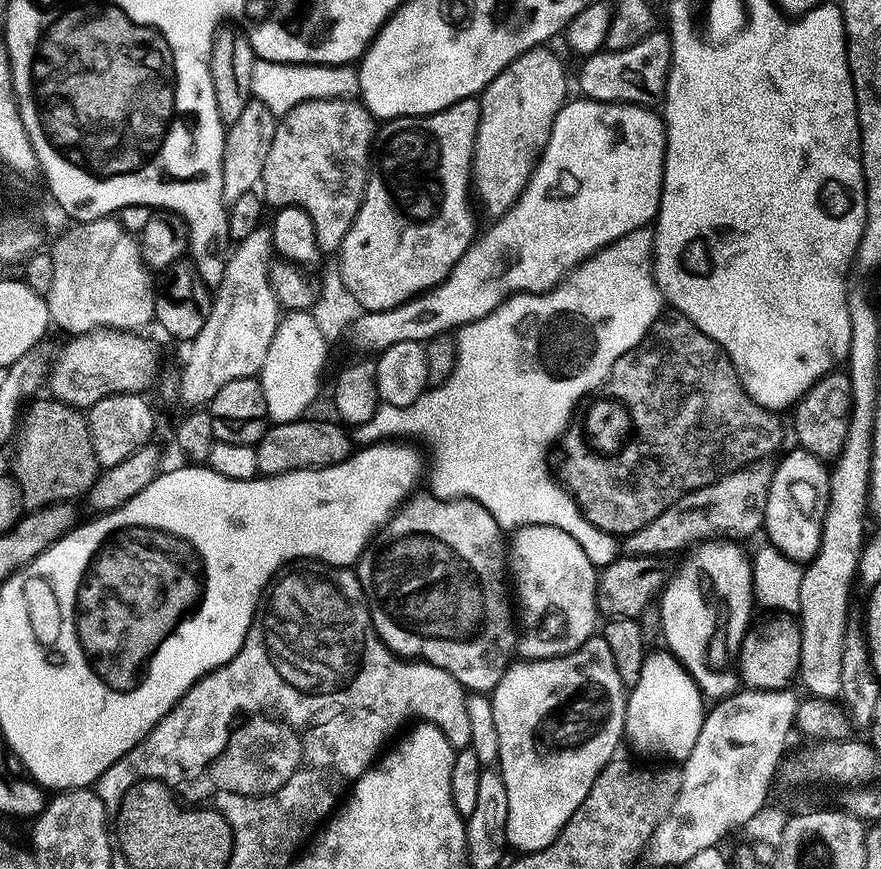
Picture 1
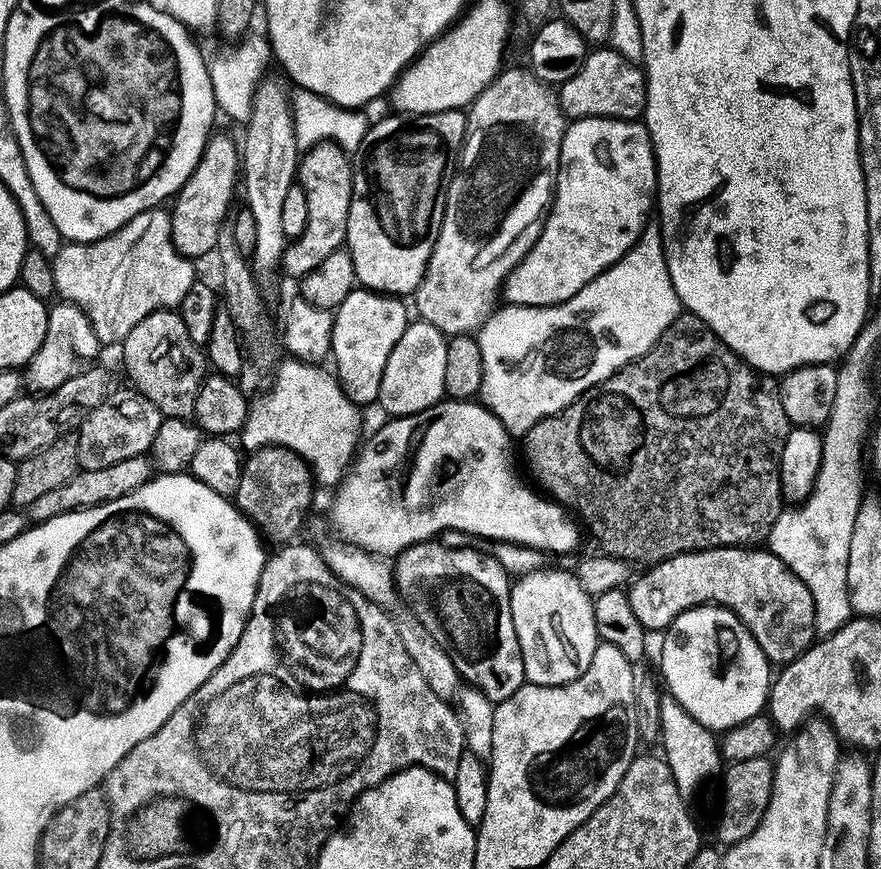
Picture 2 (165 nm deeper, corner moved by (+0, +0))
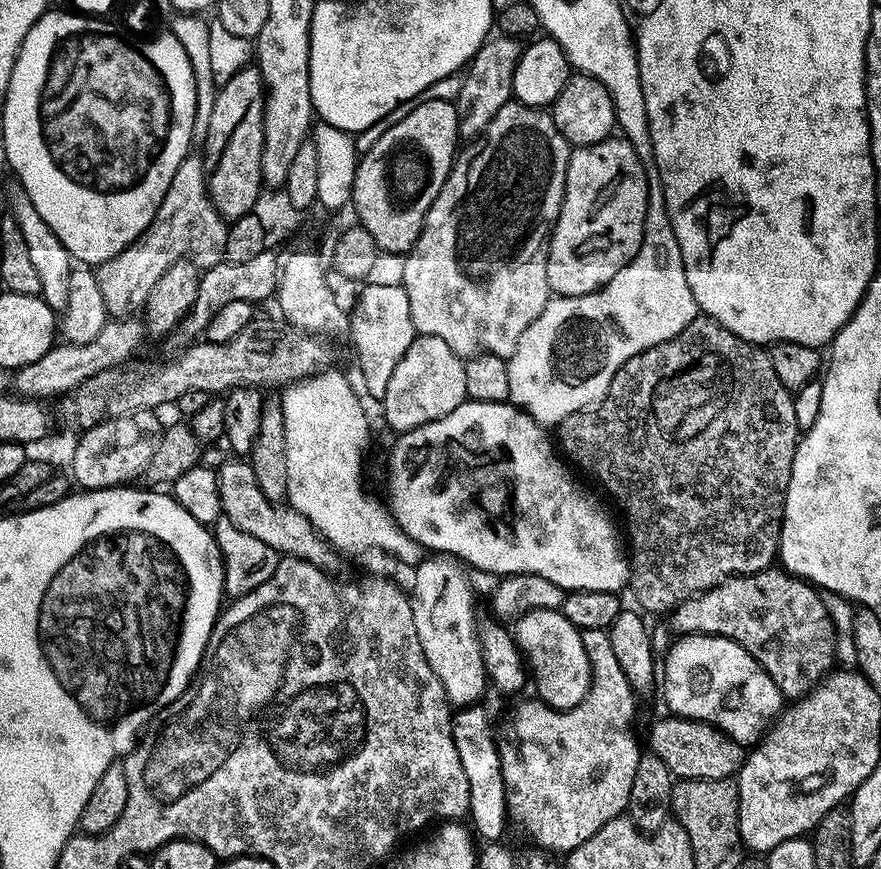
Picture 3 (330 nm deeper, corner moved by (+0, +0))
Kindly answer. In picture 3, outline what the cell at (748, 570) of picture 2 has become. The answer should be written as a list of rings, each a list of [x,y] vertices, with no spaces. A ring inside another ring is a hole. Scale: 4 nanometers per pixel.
[[[779,567],[764,568],[749,576],[731,576],[716,588],[680,604],[671,613],[670,620],[680,634],[721,636],[738,642],[770,674],[785,701],[795,702],[808,695],[812,689],[833,671],[836,660],[836,628],[832,616],[824,605],[825,597],[807,580],[801,580]]]

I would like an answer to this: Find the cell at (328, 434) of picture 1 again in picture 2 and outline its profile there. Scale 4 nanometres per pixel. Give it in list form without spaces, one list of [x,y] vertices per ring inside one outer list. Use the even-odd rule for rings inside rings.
[[[267,444],[265,448],[255,449],[249,456],[252,457],[244,460],[242,482],[238,482],[238,490],[234,497],[236,507],[256,525],[257,529],[263,530],[266,536],[268,531],[267,539],[269,541],[272,539],[276,546],[293,543],[299,537],[296,535],[304,524],[304,511],[312,504],[314,477],[308,461],[288,448],[277,448],[275,444]]]

